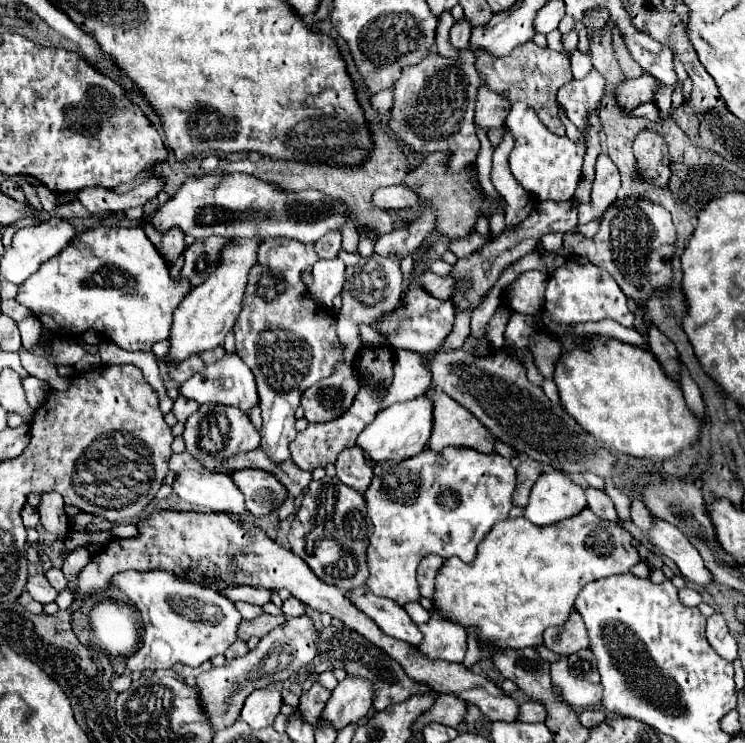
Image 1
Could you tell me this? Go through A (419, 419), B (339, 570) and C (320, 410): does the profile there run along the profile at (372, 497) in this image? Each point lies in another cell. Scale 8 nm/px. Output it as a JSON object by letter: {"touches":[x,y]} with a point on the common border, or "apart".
{"A":{"touches":[401,460]},"B":{"touches":[369,538]},"C":"apart"}

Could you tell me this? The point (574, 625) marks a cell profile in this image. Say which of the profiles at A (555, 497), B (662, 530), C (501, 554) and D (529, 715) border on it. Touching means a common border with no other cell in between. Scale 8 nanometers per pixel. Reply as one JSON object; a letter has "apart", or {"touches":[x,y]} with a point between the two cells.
{"A":"apart","B":"apart","C":{"touches":[556,625]},"D":"apart"}

